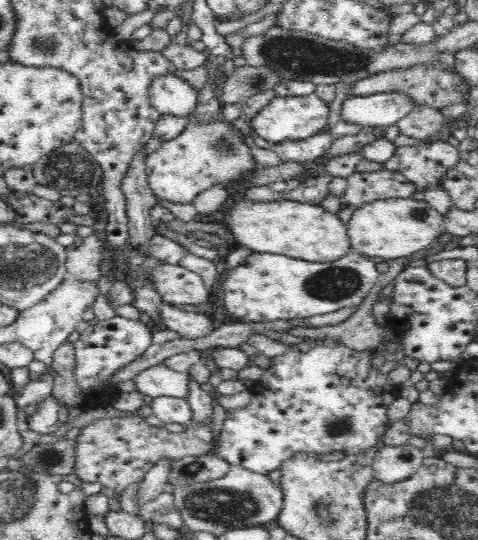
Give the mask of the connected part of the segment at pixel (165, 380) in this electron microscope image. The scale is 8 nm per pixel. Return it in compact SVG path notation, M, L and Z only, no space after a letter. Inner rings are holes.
M162 364L144 369L133 378L136 389L152 398L162 395L187 398L190 379L187 372L177 372Z

